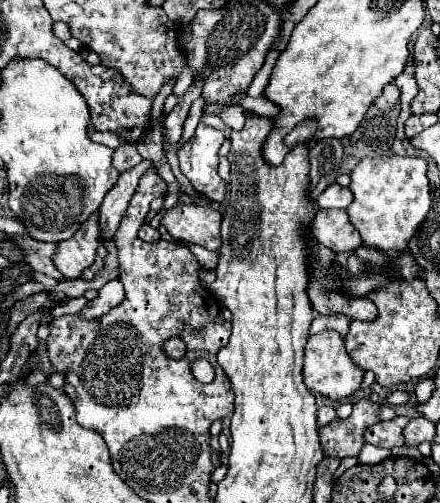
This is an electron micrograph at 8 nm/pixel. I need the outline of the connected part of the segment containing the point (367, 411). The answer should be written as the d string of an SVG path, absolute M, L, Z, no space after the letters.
M359 400L353 404L353 414L345 420L335 418L333 422L321 426L321 446L325 450L325 456L329 458L347 458L347 456L359 456L365 440L363 432L379 422L379 408L381 404L375 404L371 400Z

